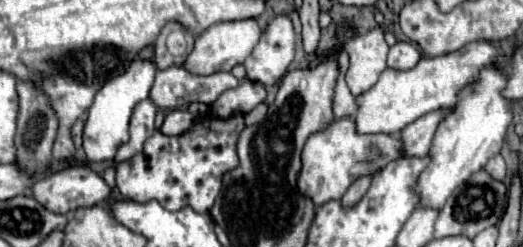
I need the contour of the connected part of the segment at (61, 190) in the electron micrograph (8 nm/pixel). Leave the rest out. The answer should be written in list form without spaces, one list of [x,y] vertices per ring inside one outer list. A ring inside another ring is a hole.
[[[66,168],[66,172],[58,172],[58,176],[46,176],[46,180],[38,180],[32,184],[30,196],[34,196],[46,210],[68,216],[76,208],[94,206],[110,196],[108,184],[86,168]]]

